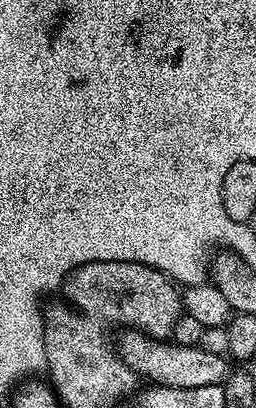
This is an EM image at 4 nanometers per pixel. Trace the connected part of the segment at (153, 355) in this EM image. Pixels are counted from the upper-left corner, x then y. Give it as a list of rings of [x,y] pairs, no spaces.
[[[125,328],[118,340],[118,352],[122,360],[148,383],[174,387],[175,389],[193,389],[223,385],[230,372],[230,361],[225,354],[206,351],[201,345],[178,345],[168,339],[149,337],[147,333]]]

